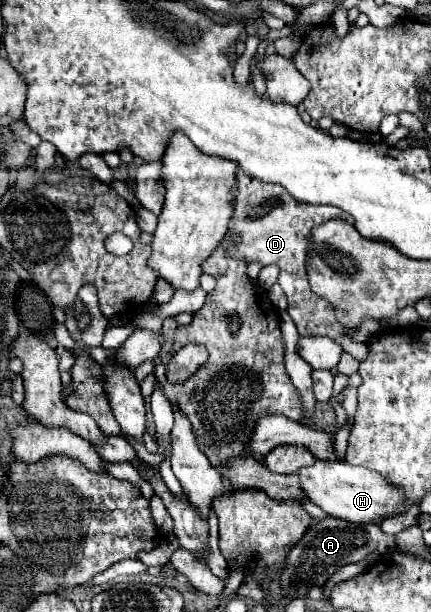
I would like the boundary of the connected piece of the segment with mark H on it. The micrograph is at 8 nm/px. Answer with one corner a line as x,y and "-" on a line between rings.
317,459
311,467
297,471
301,479
301,489
305,495
319,505
327,515
347,519
351,523
375,523
379,517
395,515
403,493
387,483
379,473
367,471
363,467
351,467
345,461
323,461

